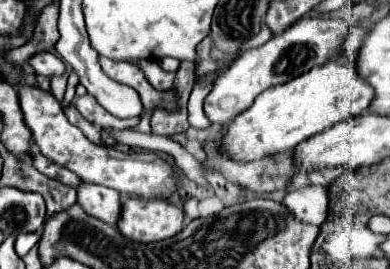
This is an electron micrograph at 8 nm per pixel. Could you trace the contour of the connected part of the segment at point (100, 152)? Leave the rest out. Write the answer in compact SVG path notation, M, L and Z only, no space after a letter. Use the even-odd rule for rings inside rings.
M23 87L19 93L21 99L21 111L25 125L31 131L33 143L41 149L41 153L49 159L53 159L57 165L77 173L85 183L97 183L111 189L117 189L121 193L139 195L139 197L169 197L171 191L177 185L177 179L171 171L171 167L157 157L153 151L143 153L121 153L113 147L101 147L89 141L81 129L69 123L65 117L59 101L43 89Z

